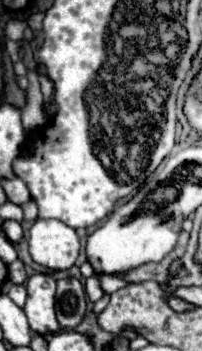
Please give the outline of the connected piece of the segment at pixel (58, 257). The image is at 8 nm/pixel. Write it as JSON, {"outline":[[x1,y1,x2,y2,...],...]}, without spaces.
{"outline":[[38,218,28,232,30,256,50,270,70,270,80,254,80,240,74,228,60,220]]}

